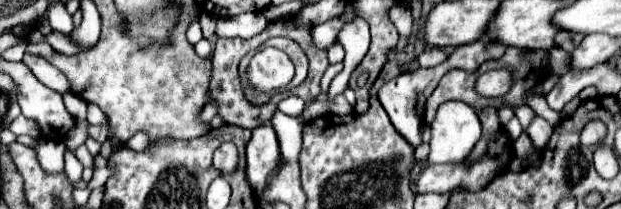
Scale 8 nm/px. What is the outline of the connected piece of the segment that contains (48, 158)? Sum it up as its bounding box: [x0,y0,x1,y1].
[21,135,65,173]

